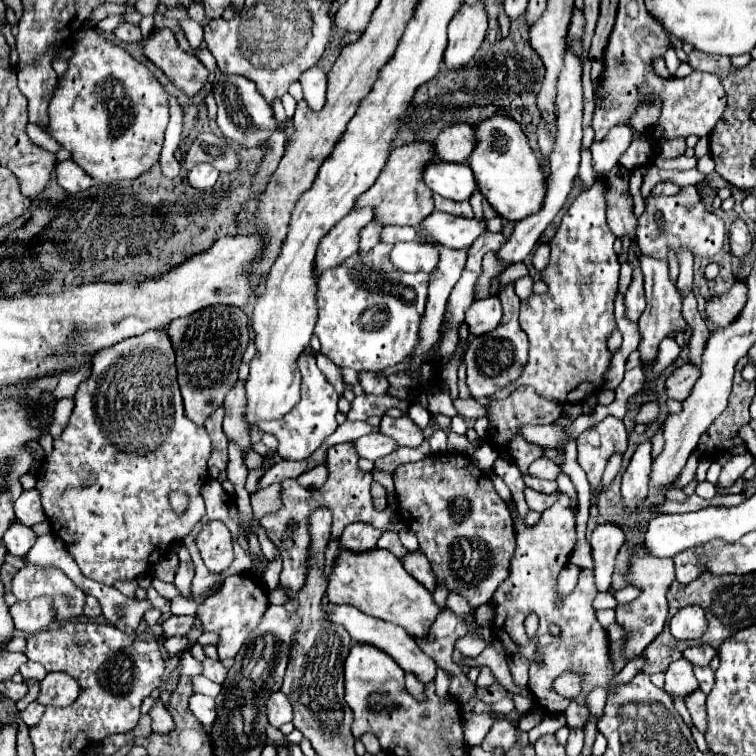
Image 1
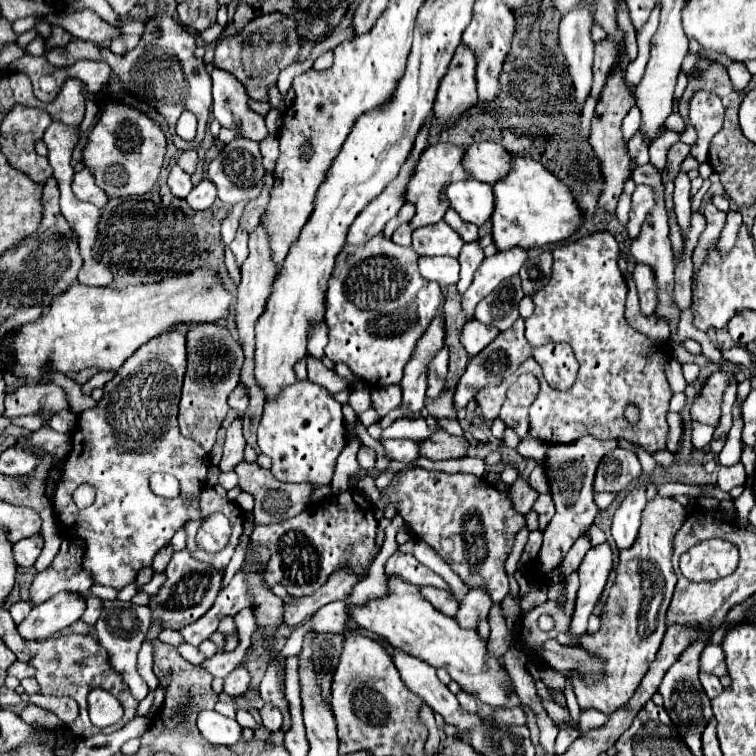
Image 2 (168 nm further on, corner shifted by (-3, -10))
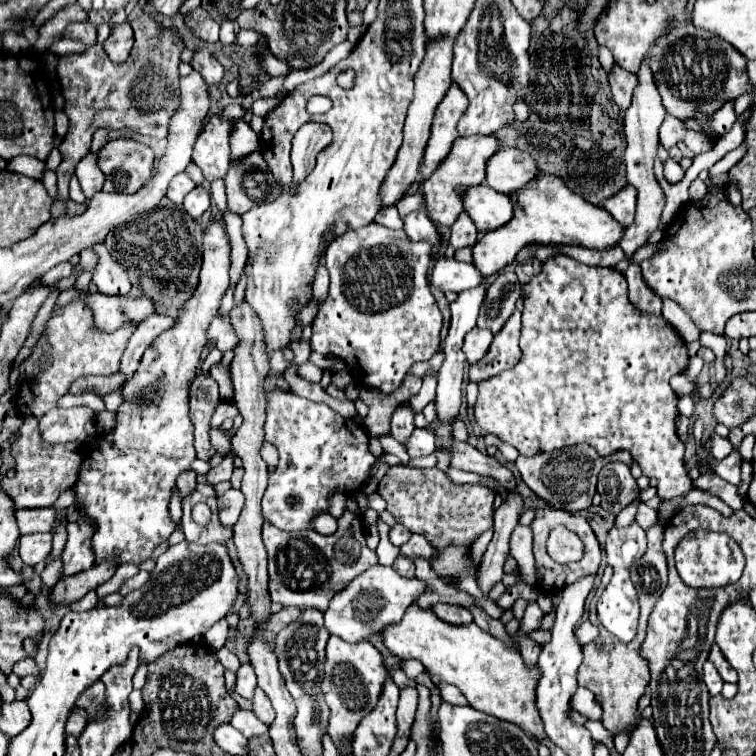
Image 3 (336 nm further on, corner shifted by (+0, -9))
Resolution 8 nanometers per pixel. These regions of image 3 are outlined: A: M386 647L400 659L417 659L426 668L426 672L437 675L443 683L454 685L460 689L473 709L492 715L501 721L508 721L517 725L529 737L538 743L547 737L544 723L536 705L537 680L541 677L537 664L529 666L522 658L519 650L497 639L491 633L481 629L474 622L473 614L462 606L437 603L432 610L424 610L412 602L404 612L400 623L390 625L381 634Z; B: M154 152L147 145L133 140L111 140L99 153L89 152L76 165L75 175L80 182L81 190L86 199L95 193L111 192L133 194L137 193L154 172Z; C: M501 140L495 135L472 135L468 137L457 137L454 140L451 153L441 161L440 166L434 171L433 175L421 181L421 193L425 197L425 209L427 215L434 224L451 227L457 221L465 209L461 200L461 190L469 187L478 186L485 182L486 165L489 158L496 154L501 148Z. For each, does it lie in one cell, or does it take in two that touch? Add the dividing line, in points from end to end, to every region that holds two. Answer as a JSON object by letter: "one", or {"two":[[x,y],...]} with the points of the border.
{"A":{"two":[[432,610],[442,620],[450,624],[456,625],[473,622]]},"B":{"two":[[97,153],[97,166],[104,173],[103,189]]},"C":"one"}

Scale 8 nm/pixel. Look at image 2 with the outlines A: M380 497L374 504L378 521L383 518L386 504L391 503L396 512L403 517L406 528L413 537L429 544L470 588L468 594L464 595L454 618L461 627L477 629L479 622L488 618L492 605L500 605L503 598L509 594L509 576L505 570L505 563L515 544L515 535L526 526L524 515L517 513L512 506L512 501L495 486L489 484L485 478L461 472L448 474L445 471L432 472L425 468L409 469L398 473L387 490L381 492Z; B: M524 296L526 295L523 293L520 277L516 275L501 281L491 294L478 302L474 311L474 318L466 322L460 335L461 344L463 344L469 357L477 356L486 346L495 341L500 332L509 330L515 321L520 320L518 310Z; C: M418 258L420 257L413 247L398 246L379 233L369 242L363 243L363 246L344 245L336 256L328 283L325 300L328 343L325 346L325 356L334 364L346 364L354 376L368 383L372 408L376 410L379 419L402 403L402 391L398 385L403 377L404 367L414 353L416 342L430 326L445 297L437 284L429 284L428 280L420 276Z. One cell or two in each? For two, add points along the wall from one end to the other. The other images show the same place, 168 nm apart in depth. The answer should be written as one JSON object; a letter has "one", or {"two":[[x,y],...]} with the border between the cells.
{"A":{"two":[[470,589],[472,587],[483,587],[489,594],[492,604]]},"B":{"two":[[474,317],[483,323],[494,325],[500,331]]},"C":{"two":[[397,385],[395,383],[369,388]]}}

